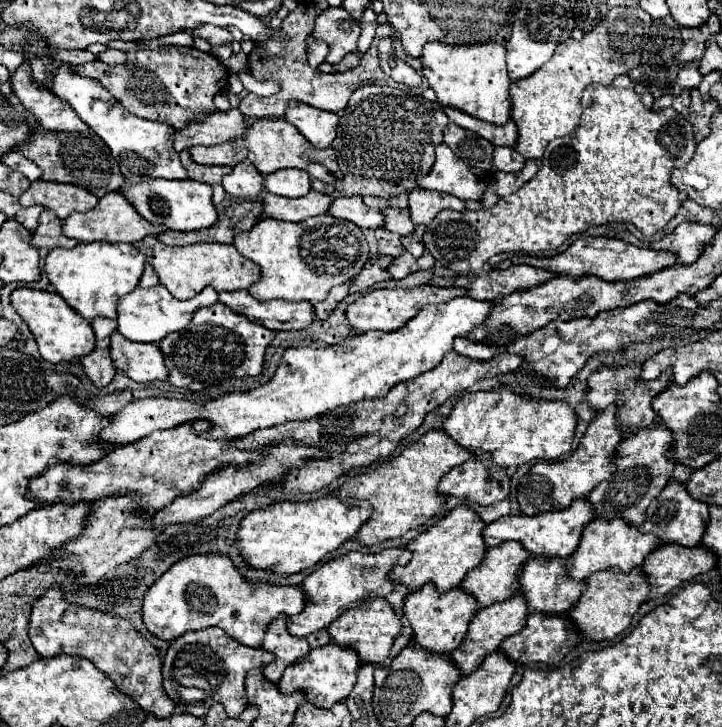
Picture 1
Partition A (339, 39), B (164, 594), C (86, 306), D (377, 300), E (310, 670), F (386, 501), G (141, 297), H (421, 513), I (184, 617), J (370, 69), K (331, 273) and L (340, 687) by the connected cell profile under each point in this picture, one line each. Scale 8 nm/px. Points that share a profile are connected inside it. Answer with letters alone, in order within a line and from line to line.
A
B I
C
D
E L
F H
G
J
K

